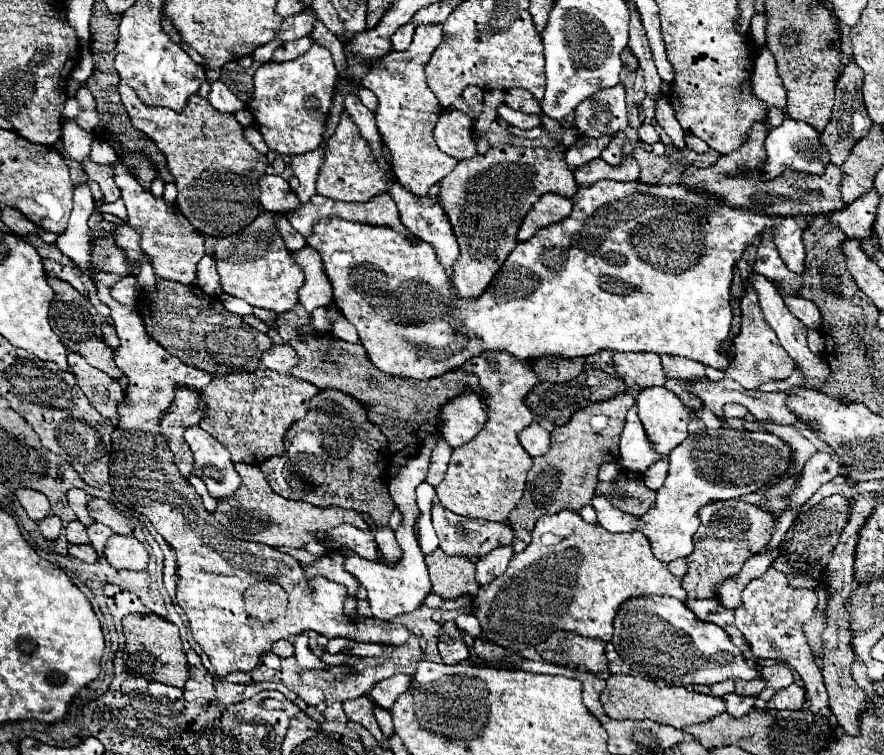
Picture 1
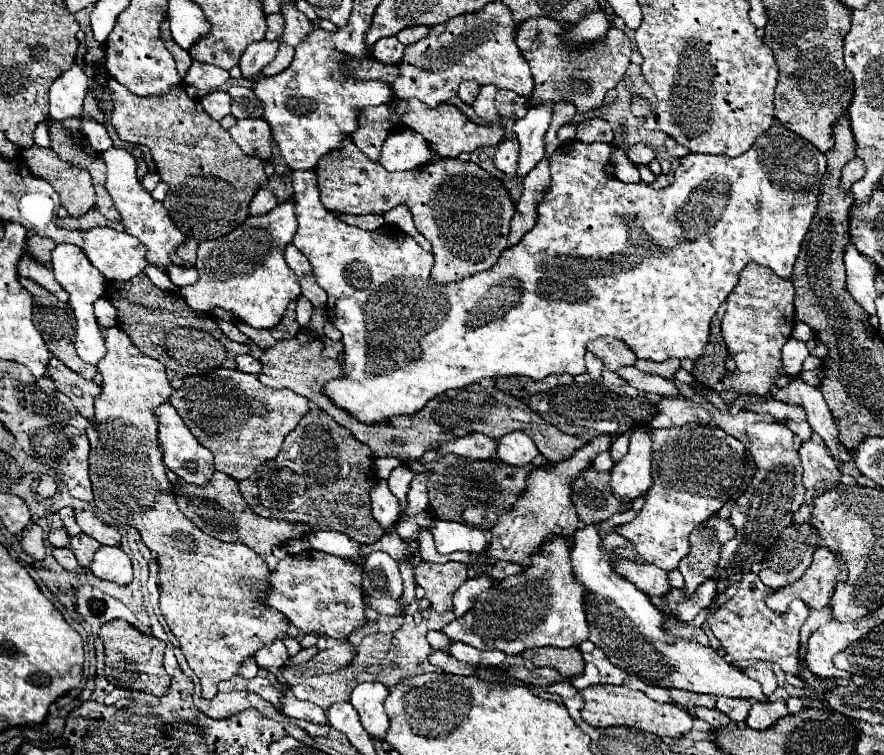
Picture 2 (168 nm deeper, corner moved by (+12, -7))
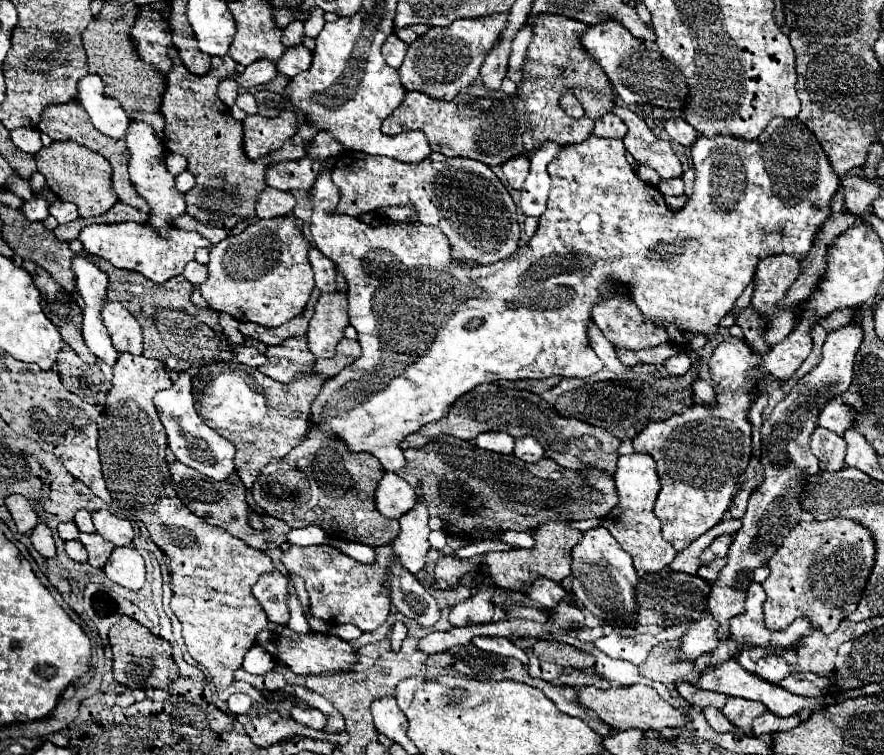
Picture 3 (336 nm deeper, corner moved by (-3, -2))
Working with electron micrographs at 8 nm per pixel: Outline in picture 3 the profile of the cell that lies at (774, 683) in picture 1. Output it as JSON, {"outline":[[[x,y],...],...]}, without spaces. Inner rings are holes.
{"outline":[[[767,654],[757,660],[755,674],[767,682],[781,682],[787,674],[791,674],[791,666],[779,654]]]}

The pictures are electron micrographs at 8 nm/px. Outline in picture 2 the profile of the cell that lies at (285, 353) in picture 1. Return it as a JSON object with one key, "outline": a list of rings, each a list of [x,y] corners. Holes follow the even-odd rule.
{"outline":[[[238,355],[236,357],[236,365],[238,365],[240,371],[252,373],[252,375],[258,375],[260,369],[262,369],[262,363],[256,357],[252,357],[252,355]]]}

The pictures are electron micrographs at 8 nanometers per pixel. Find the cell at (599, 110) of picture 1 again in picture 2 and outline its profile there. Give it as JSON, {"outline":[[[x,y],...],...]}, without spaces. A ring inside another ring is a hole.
{"outline":[[[590,117],[590,119],[582,119],[576,125],[576,139],[582,141],[582,143],[594,143],[594,141],[612,143],[614,141],[614,131],[612,131],[612,127],[606,119]]]}

